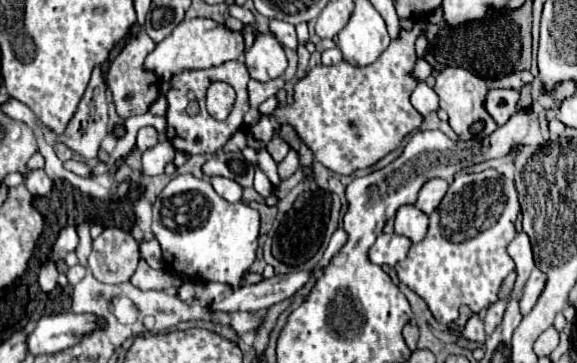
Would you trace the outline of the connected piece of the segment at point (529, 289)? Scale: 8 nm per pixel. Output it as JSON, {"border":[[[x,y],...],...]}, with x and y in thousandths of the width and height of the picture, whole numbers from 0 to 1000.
{"border":[[[936,738],[922,744],[922,755],[919,755],[919,766],[915,766],[915,777],[912,777],[908,799],[905,799],[905,826],[901,826],[905,865],[915,865],[925,848],[925,837],[932,832],[939,799],[946,793],[946,771],[950,766],[946,766],[946,755]]]}

